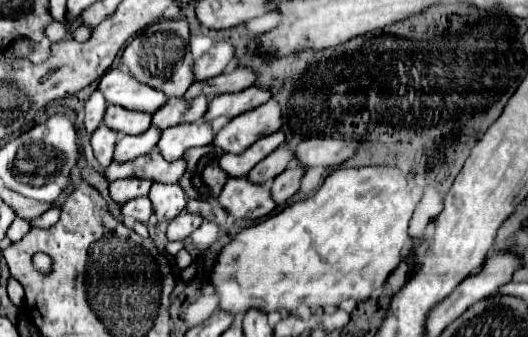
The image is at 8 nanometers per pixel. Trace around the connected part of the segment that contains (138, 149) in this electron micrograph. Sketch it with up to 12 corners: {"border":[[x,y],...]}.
{"border":[[161,130],[121,136],[115,160],[127,162],[157,146]]}

